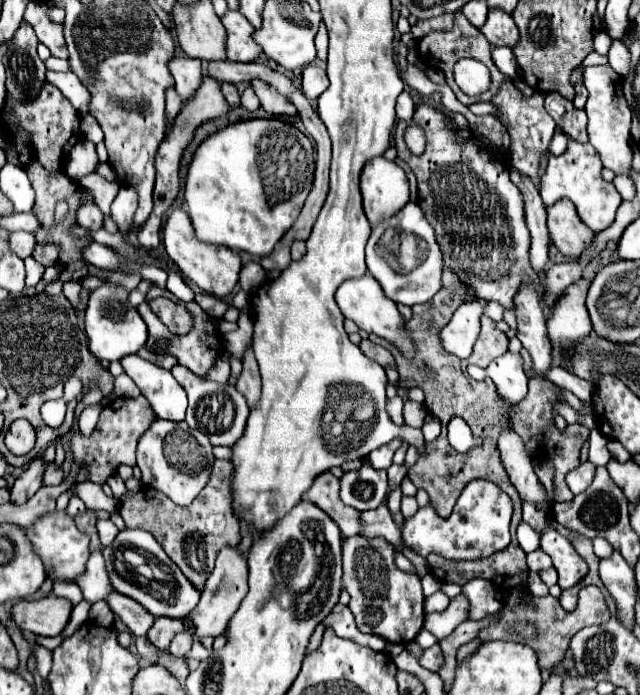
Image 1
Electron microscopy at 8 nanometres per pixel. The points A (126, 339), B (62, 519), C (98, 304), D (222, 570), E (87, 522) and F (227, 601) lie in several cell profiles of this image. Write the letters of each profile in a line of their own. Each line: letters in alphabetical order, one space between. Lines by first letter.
A C
B
D F
E

